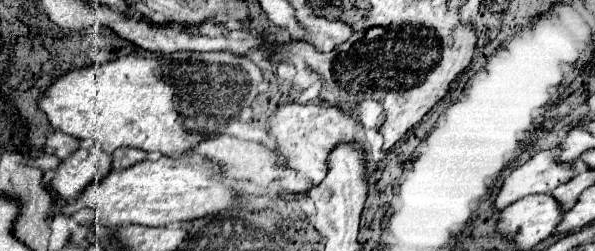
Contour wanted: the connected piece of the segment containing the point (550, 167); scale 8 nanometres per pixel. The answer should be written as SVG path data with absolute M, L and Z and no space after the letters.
M552 150L538 152L504 180L496 196L494 208L504 210L512 202L528 194L548 194L554 190L554 186L564 184L572 176L574 176L574 168L556 164Z

